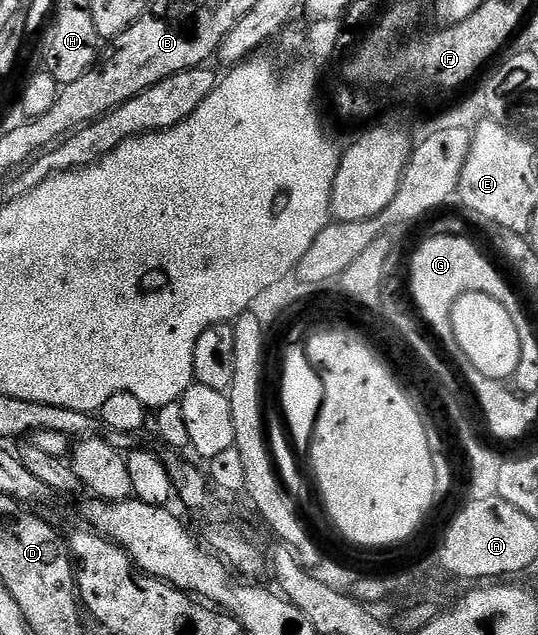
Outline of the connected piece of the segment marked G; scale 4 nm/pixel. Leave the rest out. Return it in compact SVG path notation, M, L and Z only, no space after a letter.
M444 235L442 239L433 241L430 238L421 240L419 248L414 250L415 261L415 295L419 298L423 312L430 321L439 321L439 317L451 317L453 303L466 293L480 293L487 289L487 295L495 293L495 299L512 297L516 290L501 274L495 270L492 258L475 253L471 245L465 241L455 241Z

